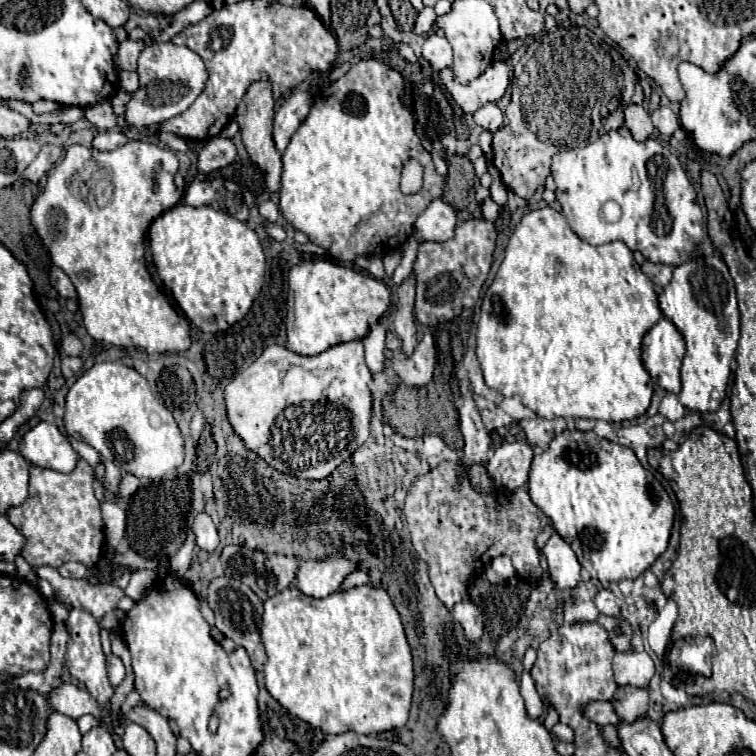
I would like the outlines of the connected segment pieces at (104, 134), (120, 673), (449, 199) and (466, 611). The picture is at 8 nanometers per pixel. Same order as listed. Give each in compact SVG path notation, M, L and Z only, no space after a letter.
M99 131L93 139L93 147L97 151L113 151L121 145L125 145L129 139L121 131Z
M115 655L107 657L107 675L109 675L109 681L113 687L117 687L125 679L125 667L119 657L115 657Z
M451 155L451 157L447 157L447 167L449 167L449 173L447 173L443 201L449 203L451 207L455 207L457 211L465 209L467 197L469 197L469 187L475 181L473 165L463 155Z
M471 599L461 601L453 607L453 619L463 627L469 641L479 641L479 637L485 633L487 615L483 615L483 611L479 611L479 607L471 603Z

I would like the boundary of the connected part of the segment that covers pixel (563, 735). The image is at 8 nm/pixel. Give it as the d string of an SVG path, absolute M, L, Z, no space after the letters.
M563 723L556 724L552 729L551 732L557 738L557 740L567 743L572 743L574 741L574 731L568 726Z

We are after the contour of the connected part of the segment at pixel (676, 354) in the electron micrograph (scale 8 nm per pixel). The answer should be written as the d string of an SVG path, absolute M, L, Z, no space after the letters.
M659 319L655 327L643 337L641 347L643 365L651 375L651 381L669 393L681 391L679 369L685 355L683 335L669 319Z

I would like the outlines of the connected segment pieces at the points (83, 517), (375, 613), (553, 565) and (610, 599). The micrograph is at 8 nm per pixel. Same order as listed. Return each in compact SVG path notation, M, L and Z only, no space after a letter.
M79 459L77 467L69 473L57 473L53 469L31 467L29 497L21 507L7 511L11 525L25 537L23 559L29 565L51 565L59 569L67 561L77 561L95 567L103 557L103 521L99 501L93 495L93 471Z
M363 585L345 593L333 593L325 599L311 599L299 595L295 587L287 587L265 601L261 641L269 657L263 674L271 697L291 715L311 723L325 735L339 735L345 731L355 731L359 735L383 733L407 723L413 695L411 649L399 613L385 589Z
M553 533L543 549L547 563L549 563L549 575L557 589L575 589L581 583L581 563L571 551L571 547Z
M601 589L601 591L595 595L593 601L595 601L597 609L599 609L603 615L609 615L609 617L617 617L617 615L619 615L617 597L613 595L613 591L609 591L609 589Z

